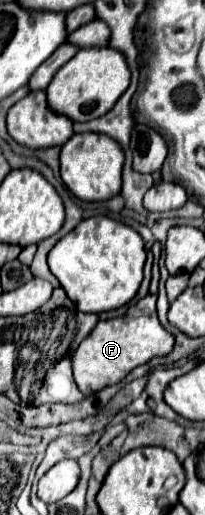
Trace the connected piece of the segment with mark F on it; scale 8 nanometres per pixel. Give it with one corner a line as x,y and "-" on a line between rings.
157,278
151,282
149,294
141,298
135,306
131,306
125,316
99,322
95,330
79,344
71,362
73,362
73,378
81,394
89,396
93,392
99,392
105,386
117,384
133,368
147,364
155,356
167,356
171,352
175,340
173,334
167,332
157,320
155,300
157,300

